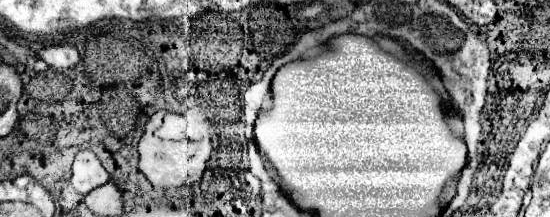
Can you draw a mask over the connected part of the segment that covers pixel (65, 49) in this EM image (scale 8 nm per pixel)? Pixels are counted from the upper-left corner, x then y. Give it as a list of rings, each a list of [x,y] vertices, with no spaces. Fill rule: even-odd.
[[[56,45],[56,47],[46,47],[46,49],[40,49],[38,51],[38,57],[42,61],[46,61],[52,69],[64,73],[68,69],[72,69],[78,61],[80,61],[80,55],[74,47],[70,45]]]

